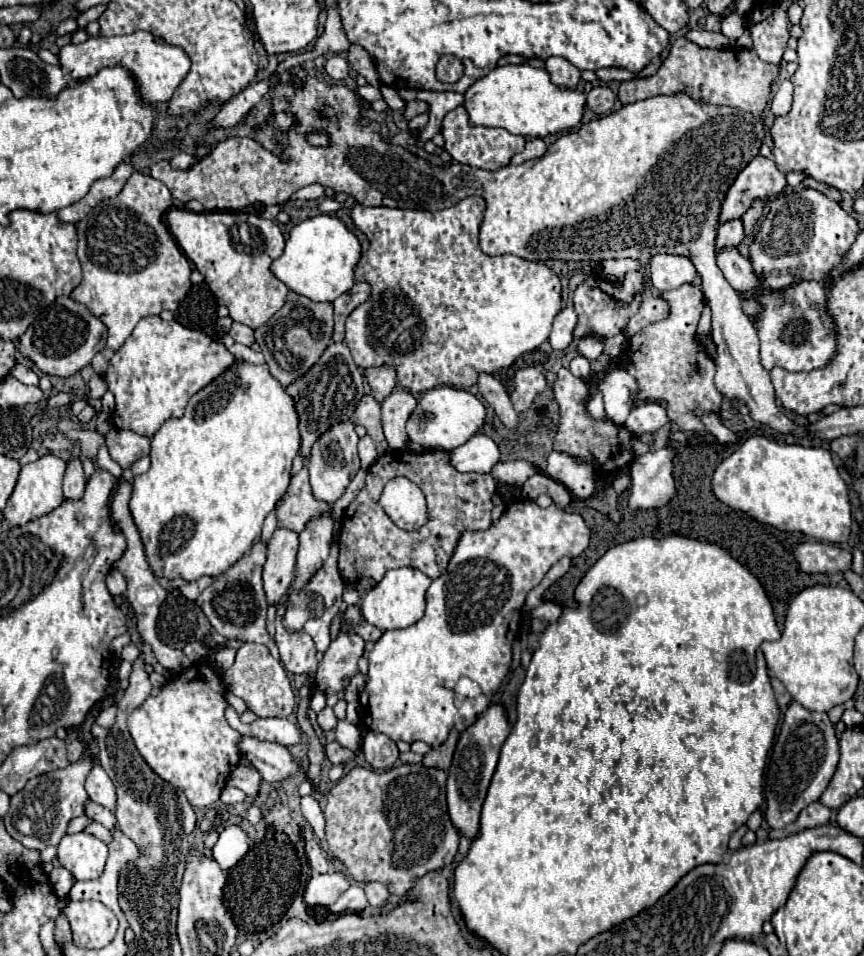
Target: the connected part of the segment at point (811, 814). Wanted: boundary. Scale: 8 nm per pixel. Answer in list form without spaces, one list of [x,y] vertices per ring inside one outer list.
[[[816,801],[816,803],[810,803],[808,807],[804,807],[804,809],[800,811],[800,815],[798,815],[798,819],[796,819],[796,825],[798,825],[800,829],[818,827],[818,825],[828,823],[830,815],[832,815],[832,809],[826,807],[826,805],[822,805],[820,801]]]

